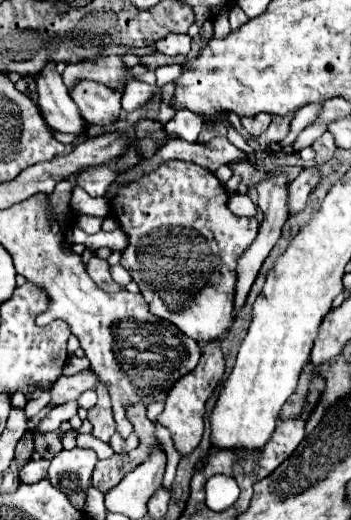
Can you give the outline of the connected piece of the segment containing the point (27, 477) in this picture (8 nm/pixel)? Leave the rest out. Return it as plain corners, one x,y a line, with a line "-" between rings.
31,459
31,461
19,471
21,483
37,483
37,481
45,479
45,477
47,477
47,467
49,467
49,461
47,461
47,459

